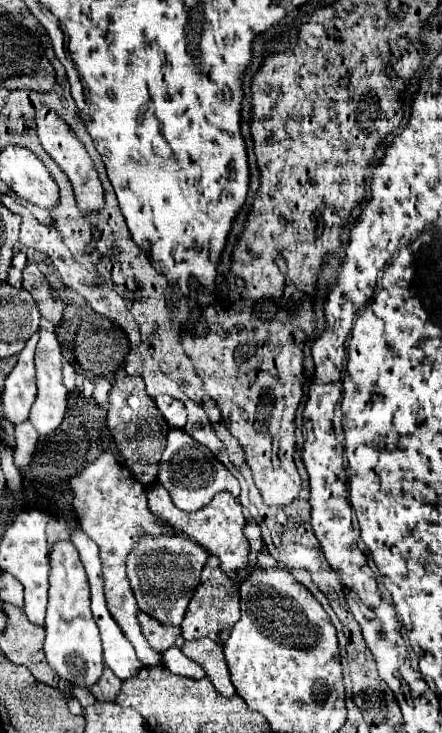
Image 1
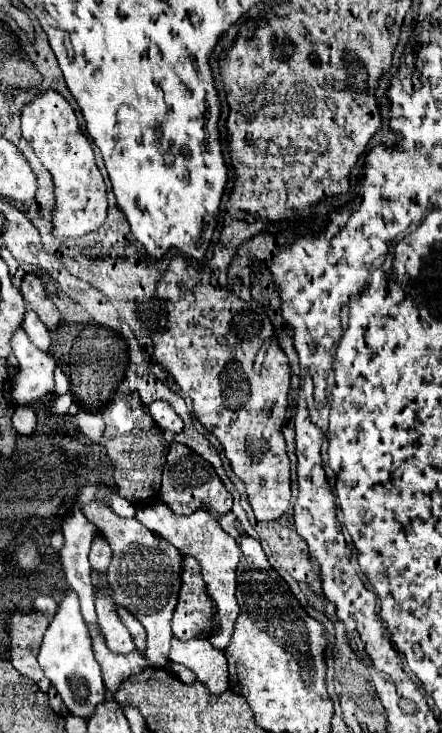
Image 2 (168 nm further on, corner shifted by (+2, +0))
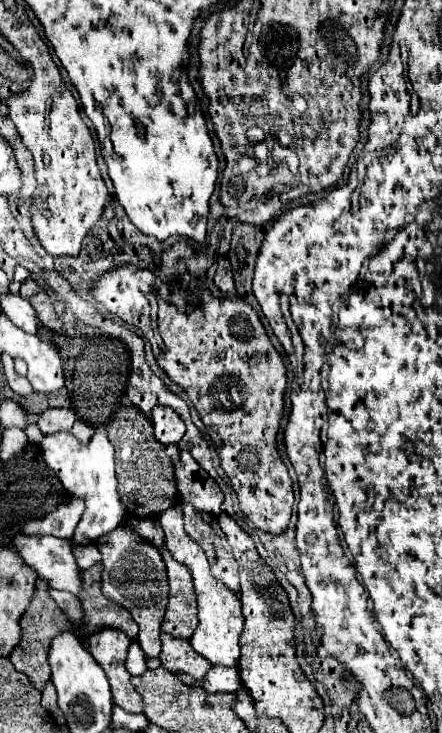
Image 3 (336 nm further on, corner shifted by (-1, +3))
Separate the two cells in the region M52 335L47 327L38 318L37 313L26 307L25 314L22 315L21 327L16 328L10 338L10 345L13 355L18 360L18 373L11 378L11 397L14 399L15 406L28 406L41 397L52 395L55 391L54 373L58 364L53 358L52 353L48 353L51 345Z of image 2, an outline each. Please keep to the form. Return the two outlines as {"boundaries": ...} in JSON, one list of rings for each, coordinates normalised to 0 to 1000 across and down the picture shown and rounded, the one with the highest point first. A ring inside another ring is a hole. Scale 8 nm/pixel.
{"boundaries":[[[[59,419],[57,428],[50,430],[45,447],[61,454],[61,460],[75,471],[102,480],[111,479],[118,457],[86,434],[84,427],[66,419]]],[[[36,447],[23,461],[29,484],[41,491],[41,509],[25,516],[25,542],[34,554],[63,554],[124,533],[122,509],[131,497],[118,482],[70,468],[61,454]]]]}

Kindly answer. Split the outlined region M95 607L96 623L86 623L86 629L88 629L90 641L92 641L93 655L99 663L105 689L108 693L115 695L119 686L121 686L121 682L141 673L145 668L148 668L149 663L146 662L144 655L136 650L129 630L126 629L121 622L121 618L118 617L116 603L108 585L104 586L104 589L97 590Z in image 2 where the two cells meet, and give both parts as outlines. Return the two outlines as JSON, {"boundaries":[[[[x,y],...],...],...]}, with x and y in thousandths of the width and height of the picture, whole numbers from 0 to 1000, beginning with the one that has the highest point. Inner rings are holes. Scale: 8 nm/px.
{"boundaries":[[[[244,798],[222,804],[215,813],[217,853],[238,872],[249,889],[287,892],[308,885],[292,859],[274,849],[262,834],[262,823]]],[[[195,850],[195,858],[199,858],[210,894],[224,905],[238,940],[244,945],[260,948],[274,930],[335,911],[337,905],[330,903],[326,894],[308,885],[287,892],[249,889],[217,850]]]]}

